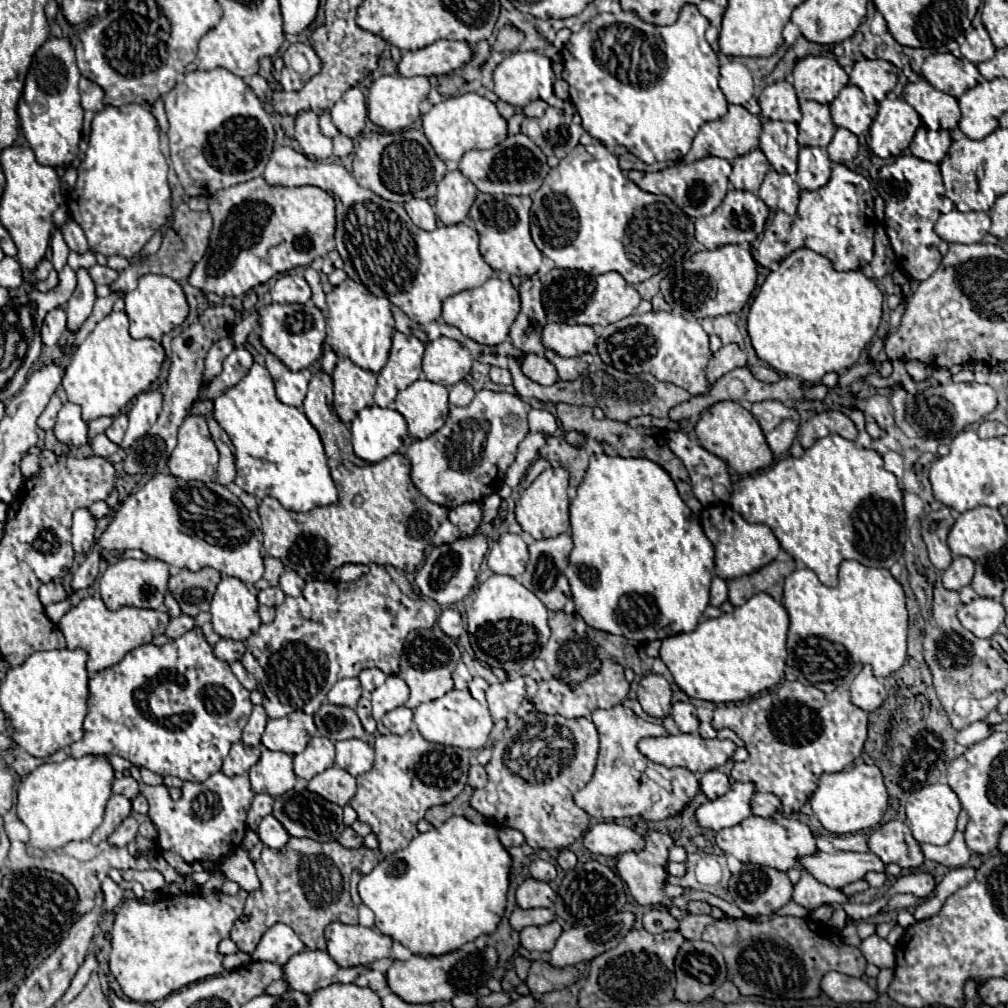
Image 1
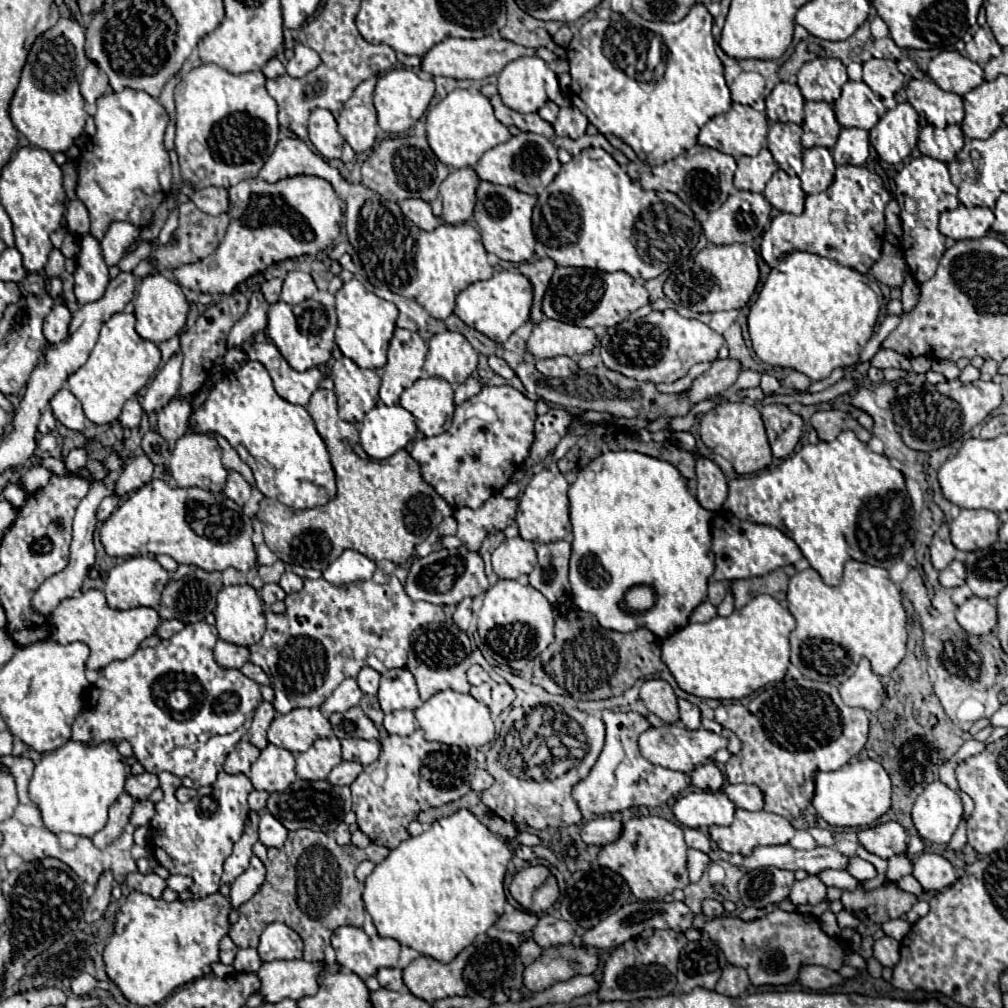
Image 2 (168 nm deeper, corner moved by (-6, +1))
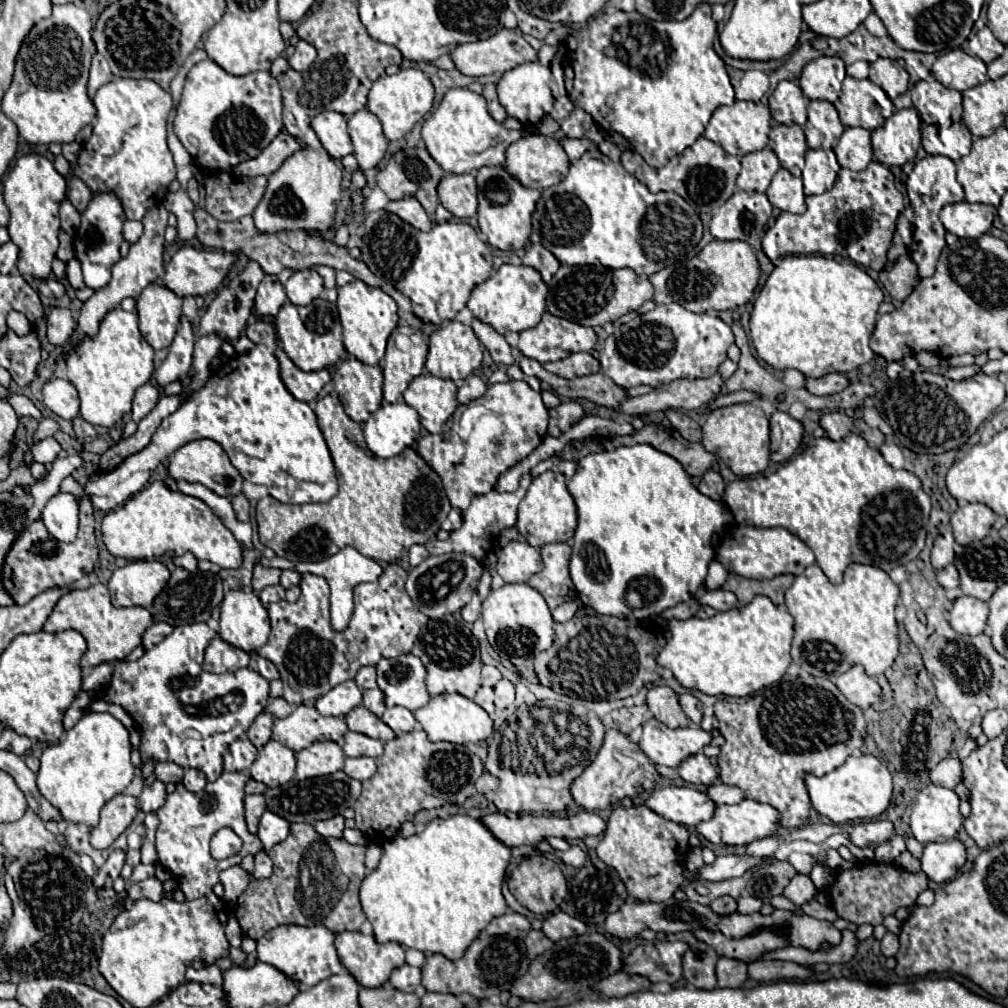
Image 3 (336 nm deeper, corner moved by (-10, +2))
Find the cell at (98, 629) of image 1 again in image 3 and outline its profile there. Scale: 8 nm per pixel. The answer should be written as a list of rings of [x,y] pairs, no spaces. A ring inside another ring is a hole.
[[[97,583],[89,589],[71,589],[61,595],[51,617],[45,621],[45,631],[65,631],[75,629],[87,641],[87,651],[81,657],[83,667],[97,667],[105,661],[115,661],[127,657],[135,647],[141,645],[141,635],[147,627],[151,627],[153,619],[145,607],[119,607],[115,609],[109,601],[109,591],[105,585]]]

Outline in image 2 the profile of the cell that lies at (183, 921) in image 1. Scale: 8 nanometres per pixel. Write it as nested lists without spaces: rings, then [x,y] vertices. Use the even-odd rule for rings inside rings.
[[[131,892],[123,900],[117,912],[115,932],[103,952],[109,980],[115,982],[123,992],[123,996],[133,1004],[139,1006],[161,1004],[175,988],[211,974],[211,964],[219,960],[219,942],[223,936],[227,936],[231,928],[229,924],[231,910],[233,906],[229,898],[219,892],[209,894],[201,900],[173,900],[173,902],[165,902],[163,898],[159,900],[149,898],[149,894],[141,894],[141,892]]]

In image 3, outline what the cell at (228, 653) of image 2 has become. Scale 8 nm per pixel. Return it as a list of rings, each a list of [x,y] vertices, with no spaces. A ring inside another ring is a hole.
[[[215,637],[205,649],[205,661],[203,661],[205,671],[227,673],[227,671],[237,671],[247,665],[249,665],[249,655],[243,649],[237,649],[225,643],[221,637]]]

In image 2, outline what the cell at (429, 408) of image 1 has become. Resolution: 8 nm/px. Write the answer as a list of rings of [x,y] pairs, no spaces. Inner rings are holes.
[[[421,378],[403,390],[401,406],[417,418],[417,430],[437,436],[449,430],[453,420],[453,388],[441,378]]]

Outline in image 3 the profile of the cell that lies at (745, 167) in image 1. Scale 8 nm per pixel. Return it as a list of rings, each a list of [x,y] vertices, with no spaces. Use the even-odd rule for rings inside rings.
[[[771,149],[747,153],[741,157],[741,173],[737,177],[737,187],[743,191],[759,191],[765,193],[773,175],[777,173],[779,159]]]

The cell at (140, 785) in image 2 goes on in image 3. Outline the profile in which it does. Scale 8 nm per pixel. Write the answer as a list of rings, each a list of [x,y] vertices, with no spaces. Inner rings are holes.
[[[165,761],[155,767],[155,777],[163,783],[179,783],[183,781],[183,773],[185,769],[181,769],[181,765],[173,765],[173,761]]]

